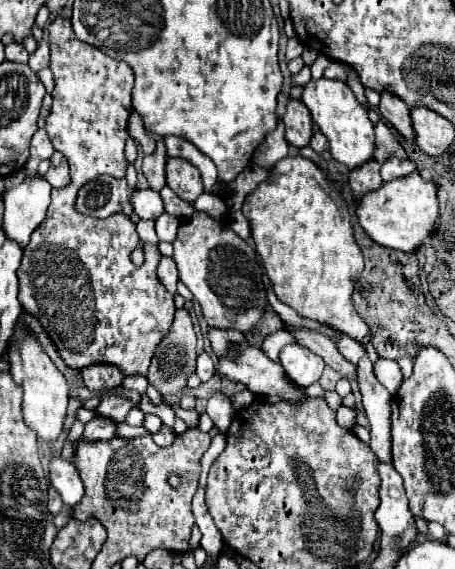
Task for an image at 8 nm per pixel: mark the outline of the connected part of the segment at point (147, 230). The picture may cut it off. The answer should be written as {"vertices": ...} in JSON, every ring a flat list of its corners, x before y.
{"vertices":[[140,220,138,222,138,234,142,238,142,242,150,242,150,244,158,244,158,236,154,232,154,220]]}

